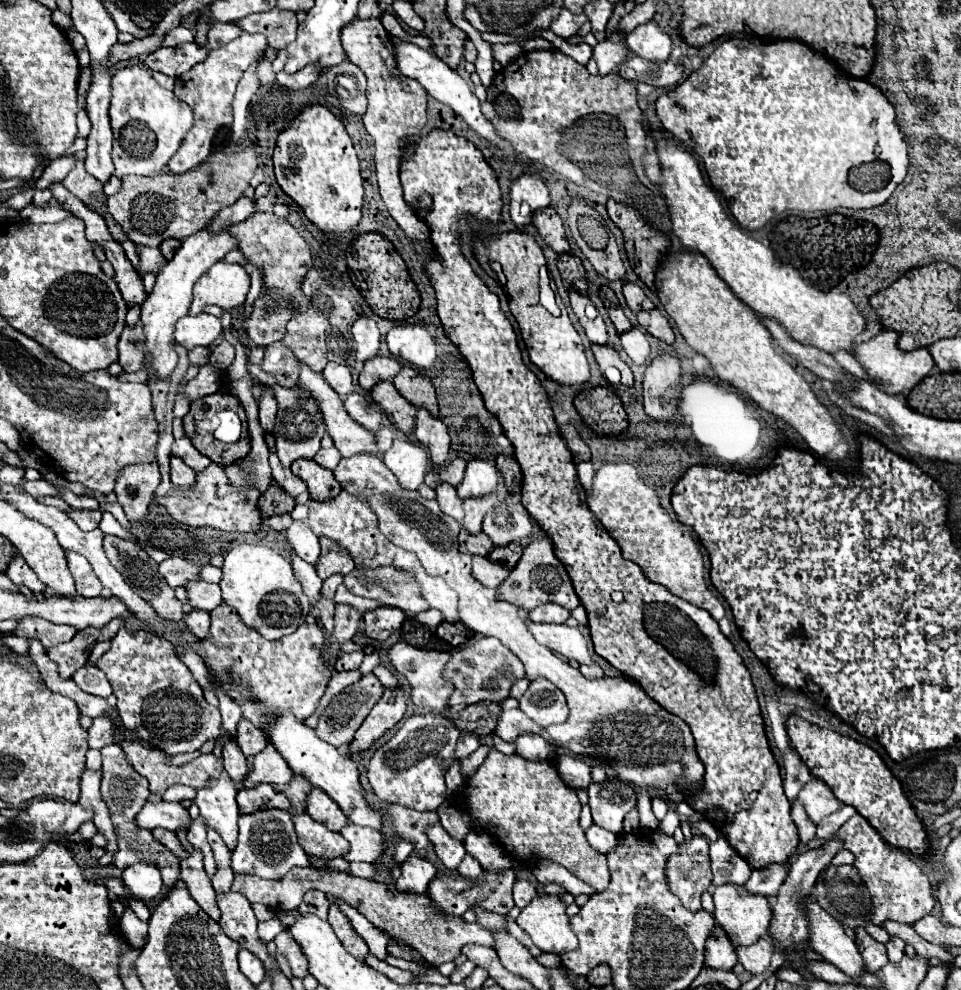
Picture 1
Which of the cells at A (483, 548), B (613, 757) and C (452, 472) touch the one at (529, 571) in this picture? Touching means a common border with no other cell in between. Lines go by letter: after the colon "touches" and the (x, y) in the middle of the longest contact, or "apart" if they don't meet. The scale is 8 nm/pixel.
A: apart
B: touches (504, 601)
C: apart

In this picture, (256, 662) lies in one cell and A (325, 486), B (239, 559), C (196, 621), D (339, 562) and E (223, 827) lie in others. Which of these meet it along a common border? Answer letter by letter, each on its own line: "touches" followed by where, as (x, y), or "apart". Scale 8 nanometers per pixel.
A: apart
B: touches (255, 629)
C: touches (208, 631)
D: apart
E: apart

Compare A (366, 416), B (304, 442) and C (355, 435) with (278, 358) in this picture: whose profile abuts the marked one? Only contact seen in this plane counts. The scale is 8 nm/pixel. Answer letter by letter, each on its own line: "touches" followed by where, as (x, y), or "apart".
A: apart
B: touches (285, 387)
C: touches (298, 374)

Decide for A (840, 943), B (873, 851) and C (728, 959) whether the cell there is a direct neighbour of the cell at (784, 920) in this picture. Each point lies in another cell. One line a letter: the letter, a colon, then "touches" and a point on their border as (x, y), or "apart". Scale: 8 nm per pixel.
A: touches (807, 917)
B: touches (841, 839)
C: apart

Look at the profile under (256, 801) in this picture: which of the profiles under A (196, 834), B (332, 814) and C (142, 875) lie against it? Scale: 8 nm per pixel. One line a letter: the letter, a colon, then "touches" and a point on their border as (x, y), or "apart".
A: apart
B: apart
C: apart

